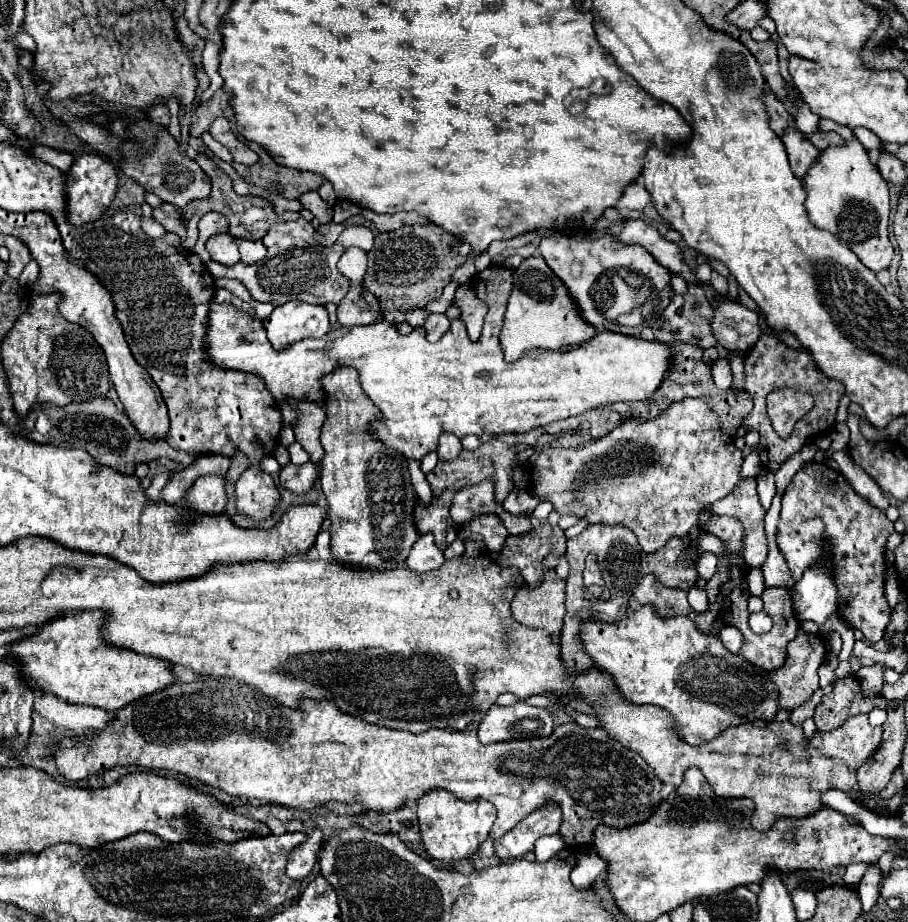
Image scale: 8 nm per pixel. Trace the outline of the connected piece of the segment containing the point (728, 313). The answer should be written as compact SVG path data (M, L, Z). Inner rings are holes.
M721 303L715 309L713 333L723 347L731 351L747 351L761 335L757 319L757 313L741 303Z

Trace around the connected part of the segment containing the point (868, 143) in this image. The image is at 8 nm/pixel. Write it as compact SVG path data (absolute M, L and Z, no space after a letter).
M853 127L853 135L859 139L859 143L861 143L865 149L881 149L881 147L883 147L881 139L879 139L873 131L869 131L869 129L865 129L865 127Z

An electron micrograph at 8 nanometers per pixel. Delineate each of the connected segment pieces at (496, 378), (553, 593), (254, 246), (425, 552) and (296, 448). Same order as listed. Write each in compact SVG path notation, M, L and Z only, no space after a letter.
M491 265L485 271L473 277L475 295L488 305L485 327L477 341L467 337L465 325L461 319L451 321L451 329L437 341L429 343L425 339L425 329L415 327L409 335L401 335L395 325L381 321L371 323L367 327L353 327L347 335L339 339L303 339L289 345L283 351L275 351L265 335L263 323L255 319L251 313L227 305L227 303L211 303L209 311L209 331L207 331L207 355L217 367L225 369L241 369L247 373L255 373L263 377L267 389L275 399L293 397L293 399L311 399L321 401L325 395L321 391L319 379L341 365L355 367L361 377L361 387L365 395L377 405L383 413L383 421L377 421L375 435L387 445L399 451L407 459L423 459L429 451L437 451L439 435L443 431L451 431L457 437L465 435L507 435L507 433L527 433L531 429L543 427L551 421L569 419L581 415L583 411L597 409L599 405L611 405L615 401L631 403L631 401L647 401L661 381L671 371L671 349L665 343L645 341L631 335L621 335L613 331L597 333L593 339L581 343L579 347L571 347L567 351L531 351L525 353L517 363L507 363L503 359L503 351L499 345L501 323L507 307L507 297L513 289L513 277L507 267Z
M545 571L539 587L523 585L517 591L511 611L519 623L559 635L565 617L565 581L555 571Z
M237 239L235 243L237 243L239 253L241 253L241 263L247 263L247 265L253 265L253 263L261 261L267 253L267 249L265 249L265 245L261 245L261 241Z
M427 533L427 535L421 535L413 545L407 565L415 573L427 573L427 571L439 569L443 561L445 561L443 553L433 545L433 535Z
M297 441L293 445L289 445L287 451L289 451L289 457L291 457L291 463L293 465L303 465L303 463L309 461L309 455L305 453L305 449Z

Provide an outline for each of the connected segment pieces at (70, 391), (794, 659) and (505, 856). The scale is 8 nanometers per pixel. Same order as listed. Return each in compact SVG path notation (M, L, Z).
M59 293L33 297L27 313L15 321L15 327L1 345L11 397L15 411L21 417L29 413L33 403L51 401L65 407L73 401L81 403L95 397L105 397L109 391L109 371L103 349L89 331L61 317L57 309L59 299Z
M799 629L797 637L787 645L787 661L781 667L781 671L769 672L769 678L781 691L781 695L779 695L779 707L781 709L795 709L795 707L803 705L815 693L815 689L819 689L817 669L825 657L827 657L827 647L825 647L823 637L811 635L811 633L805 633L803 629Z
M545 805L543 809L533 811L525 821L519 821L505 837L495 841L495 855L501 861L523 857L533 851L535 841L541 835L555 835L561 825L561 811L557 805Z

